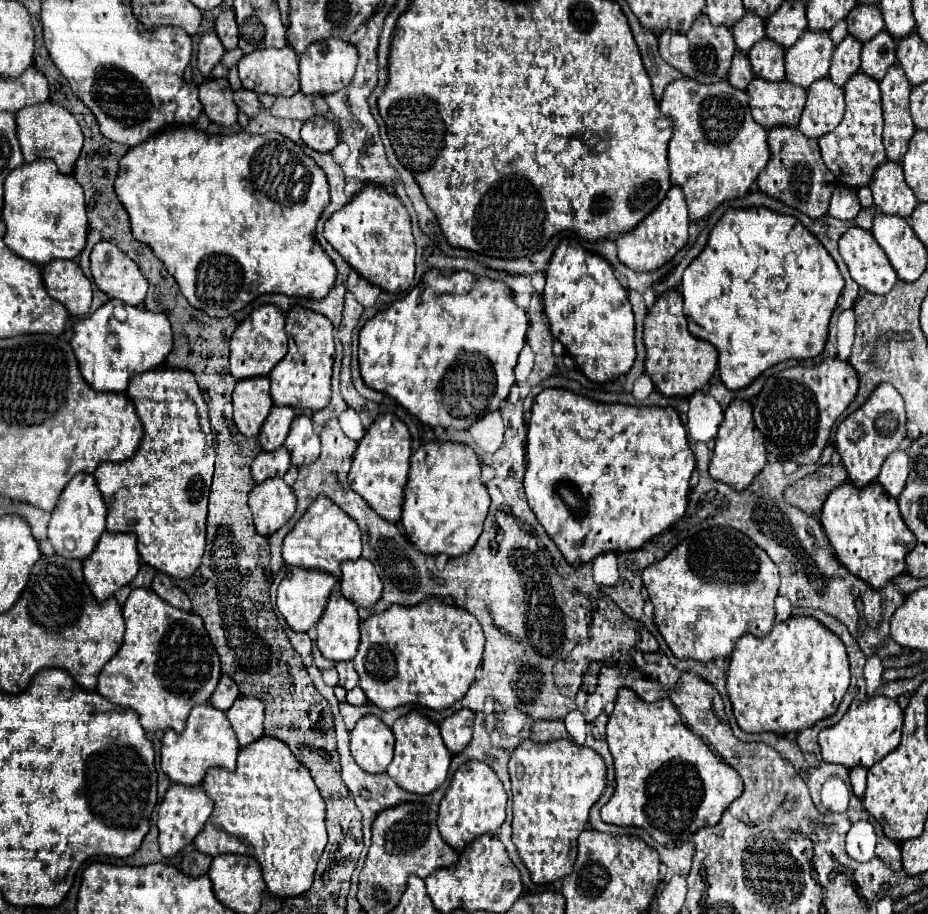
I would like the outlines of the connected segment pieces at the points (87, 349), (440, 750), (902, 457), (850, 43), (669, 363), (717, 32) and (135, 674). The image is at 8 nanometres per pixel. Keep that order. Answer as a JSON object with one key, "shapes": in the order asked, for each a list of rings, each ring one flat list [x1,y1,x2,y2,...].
{"shapes":[[[109,300,107,304,103,304,101,308,97,308,89,318,83,320,75,320,73,324,73,336,71,336,71,348,77,356,79,368,83,378,87,380,87,384,91,388,95,388,97,392,125,392,129,378,133,374,145,372,145,370,153,370,157,366,161,366,165,362,165,356,171,352,171,326,165,314,157,314,157,312,149,312,145,308,135,308,135,306,125,306,127,310,127,320,119,322,113,316,113,310,119,302]],[[409,712,393,724,393,734,395,734,395,758,387,768,389,776,407,792,415,794,435,792,445,782,451,762,451,752,445,748,441,740,439,726,419,712]],[[895,450,883,462,883,468,881,468,881,474,877,480,885,486,885,490,891,496,899,496,905,486,907,474,909,474,909,458,903,450]],[[845,36,843,42,837,44,833,50,829,78,837,86,843,86,859,70,859,62,861,62,859,56,861,56,861,42,855,40,853,36]],[[667,290,655,300,645,318,643,344,647,350,645,372,651,376,657,392,665,396,691,396,695,390,705,388,717,370,717,350,707,340,695,340,687,330,679,290]],[[699,14,695,18,693,26,687,32,689,52,683,52,683,54,671,54,669,52,669,36,671,36,671,30,663,30,659,34,659,54,661,54,661,58,667,64,677,68,683,76,695,78,695,80,699,80,703,84,711,84,711,82,719,82,719,80,727,78,727,72,729,72,729,66,731,66,731,58,733,58,733,54,737,50,733,34,731,34,731,28,713,26,705,14]],[[135,588,129,594,123,606,123,618,127,626,125,640,119,652,103,666,99,674,97,692,107,700,111,700,113,704,131,706,139,714,141,726,145,728,145,732,157,732,167,728,181,732,185,728,185,720,191,708,207,702,221,678,219,658,203,626,203,620,193,612,185,612,185,610,173,608,171,604,165,604,153,590,145,590,145,588]]]}

